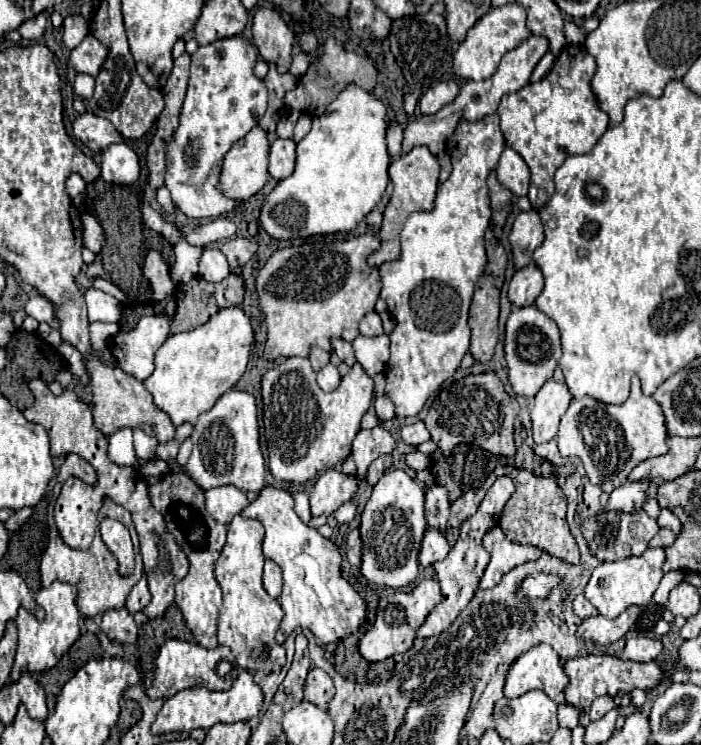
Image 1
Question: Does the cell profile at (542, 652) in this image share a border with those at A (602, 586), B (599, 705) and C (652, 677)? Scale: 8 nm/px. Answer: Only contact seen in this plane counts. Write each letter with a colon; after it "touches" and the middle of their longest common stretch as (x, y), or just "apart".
A: apart
B: apart
C: touches (567, 676)

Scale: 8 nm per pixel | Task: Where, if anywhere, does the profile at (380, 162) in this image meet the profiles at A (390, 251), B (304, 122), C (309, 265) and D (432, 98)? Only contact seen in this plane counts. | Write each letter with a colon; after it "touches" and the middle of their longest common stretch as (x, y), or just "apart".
A: touches (388, 172)
B: touches (308, 132)
C: touches (321, 234)
D: apart

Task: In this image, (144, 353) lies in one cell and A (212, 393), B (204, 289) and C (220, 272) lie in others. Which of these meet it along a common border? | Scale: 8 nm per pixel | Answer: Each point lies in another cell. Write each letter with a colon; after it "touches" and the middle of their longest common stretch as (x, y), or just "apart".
A: touches (154, 358)
B: touches (169, 326)
C: apart

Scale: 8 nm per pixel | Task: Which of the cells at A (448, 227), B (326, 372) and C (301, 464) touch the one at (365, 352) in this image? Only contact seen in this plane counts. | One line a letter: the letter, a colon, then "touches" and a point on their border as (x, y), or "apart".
A: touches (389, 353)
B: apart
C: touches (363, 369)

